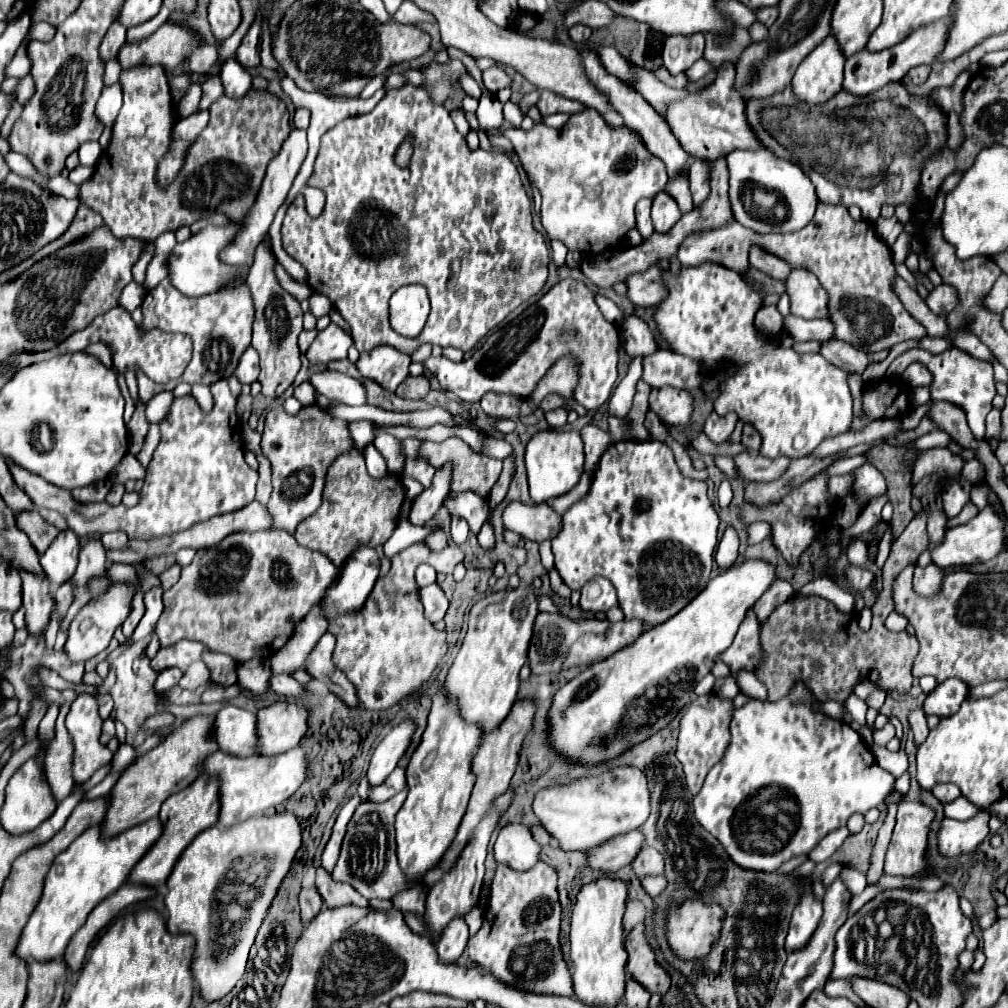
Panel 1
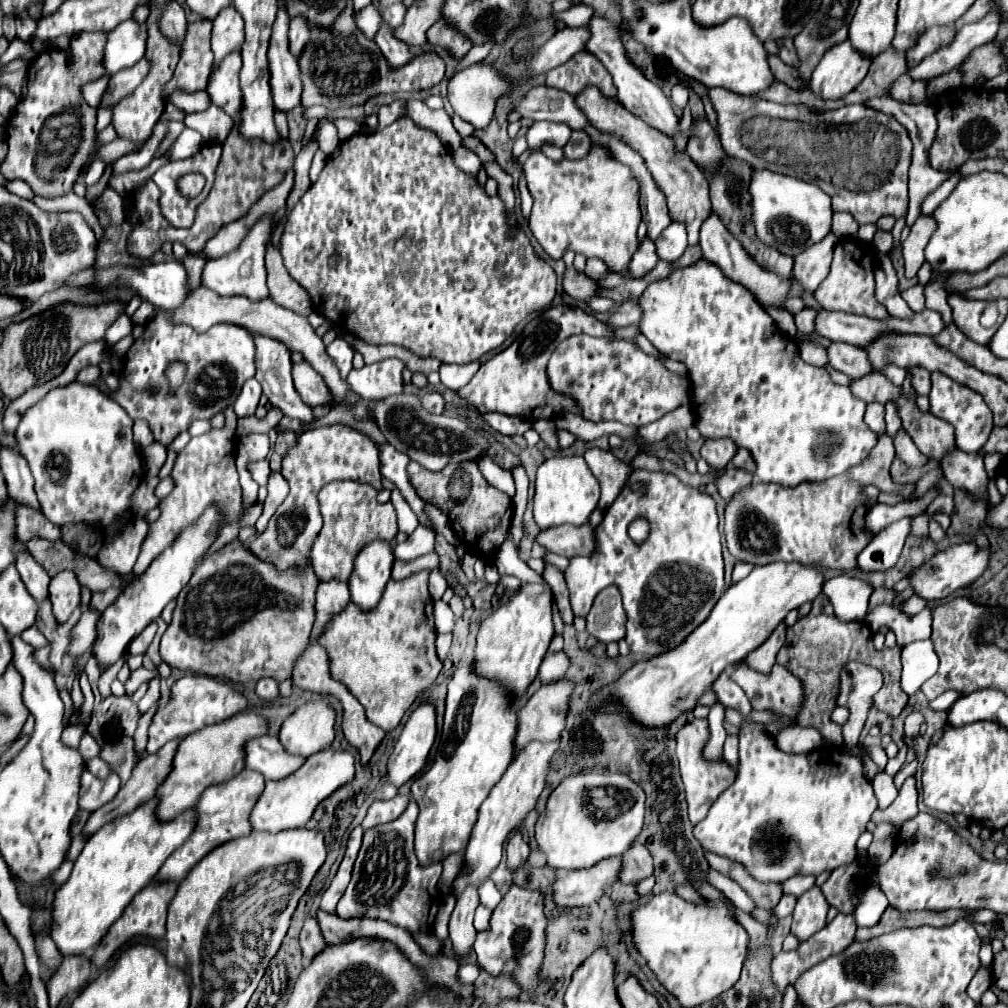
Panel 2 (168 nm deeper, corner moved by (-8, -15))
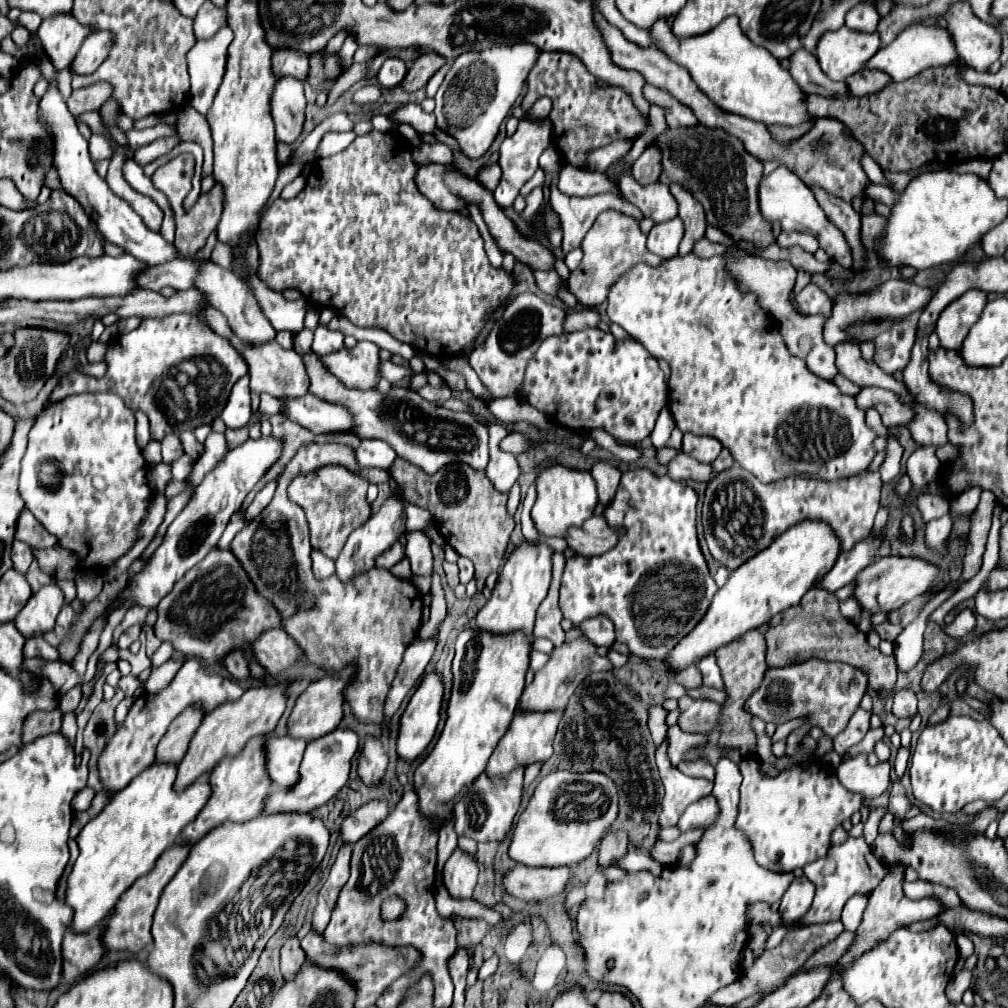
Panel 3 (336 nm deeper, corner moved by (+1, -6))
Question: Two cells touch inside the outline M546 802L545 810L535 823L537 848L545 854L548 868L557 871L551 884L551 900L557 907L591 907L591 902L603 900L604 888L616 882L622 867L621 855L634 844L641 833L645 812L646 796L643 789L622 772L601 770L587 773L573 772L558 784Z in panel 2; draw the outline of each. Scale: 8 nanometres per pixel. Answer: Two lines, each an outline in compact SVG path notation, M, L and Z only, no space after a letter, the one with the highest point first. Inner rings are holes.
M617 771L573 772L558 785L549 795L545 810L539 814L534 826L534 840L547 858L548 868L557 872L591 868L608 857L621 857L635 843L644 824L646 796L629 776Z
M608 857L587 869L560 870L551 884L551 900L557 907L591 907L591 902L603 900L604 888L616 882L621 857Z

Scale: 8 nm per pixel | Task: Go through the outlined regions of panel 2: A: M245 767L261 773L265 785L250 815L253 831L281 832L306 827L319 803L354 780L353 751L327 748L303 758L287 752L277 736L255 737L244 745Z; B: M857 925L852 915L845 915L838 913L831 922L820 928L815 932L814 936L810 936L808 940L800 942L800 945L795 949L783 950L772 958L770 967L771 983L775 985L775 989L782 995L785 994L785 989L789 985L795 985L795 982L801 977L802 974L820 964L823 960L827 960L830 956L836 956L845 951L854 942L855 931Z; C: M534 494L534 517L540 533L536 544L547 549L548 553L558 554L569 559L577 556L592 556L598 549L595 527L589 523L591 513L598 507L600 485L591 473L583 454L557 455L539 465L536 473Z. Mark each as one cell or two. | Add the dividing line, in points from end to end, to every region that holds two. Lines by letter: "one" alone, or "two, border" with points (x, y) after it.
A: two, border (306, 758), (289, 775), (281, 779), (265, 781)
B: one
C: two, border (587, 524), (562, 524), (540, 531)

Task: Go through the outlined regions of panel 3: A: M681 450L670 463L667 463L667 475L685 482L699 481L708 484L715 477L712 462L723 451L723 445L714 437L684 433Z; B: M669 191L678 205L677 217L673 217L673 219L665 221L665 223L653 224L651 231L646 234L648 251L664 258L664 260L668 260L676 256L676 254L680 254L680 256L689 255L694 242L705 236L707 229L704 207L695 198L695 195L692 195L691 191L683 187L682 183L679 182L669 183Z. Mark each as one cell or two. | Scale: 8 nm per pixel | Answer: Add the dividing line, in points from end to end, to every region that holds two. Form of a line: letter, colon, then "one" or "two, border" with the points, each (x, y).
A: two, border (683, 452), (699, 461), (711, 464)
B: two, border (678, 216), (683, 224), (683, 232), (678, 246), (679, 253)

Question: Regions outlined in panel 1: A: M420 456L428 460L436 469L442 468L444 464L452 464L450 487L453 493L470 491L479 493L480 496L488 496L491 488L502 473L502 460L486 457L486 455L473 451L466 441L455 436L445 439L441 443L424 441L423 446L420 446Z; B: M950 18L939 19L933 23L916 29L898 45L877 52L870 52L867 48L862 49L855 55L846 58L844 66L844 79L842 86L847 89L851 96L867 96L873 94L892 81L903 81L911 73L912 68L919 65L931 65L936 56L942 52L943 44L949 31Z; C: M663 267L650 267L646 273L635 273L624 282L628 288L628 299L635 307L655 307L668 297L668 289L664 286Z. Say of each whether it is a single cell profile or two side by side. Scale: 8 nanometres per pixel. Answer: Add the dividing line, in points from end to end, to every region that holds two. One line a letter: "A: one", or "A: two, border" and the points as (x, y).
A: one
B: one
C: one

